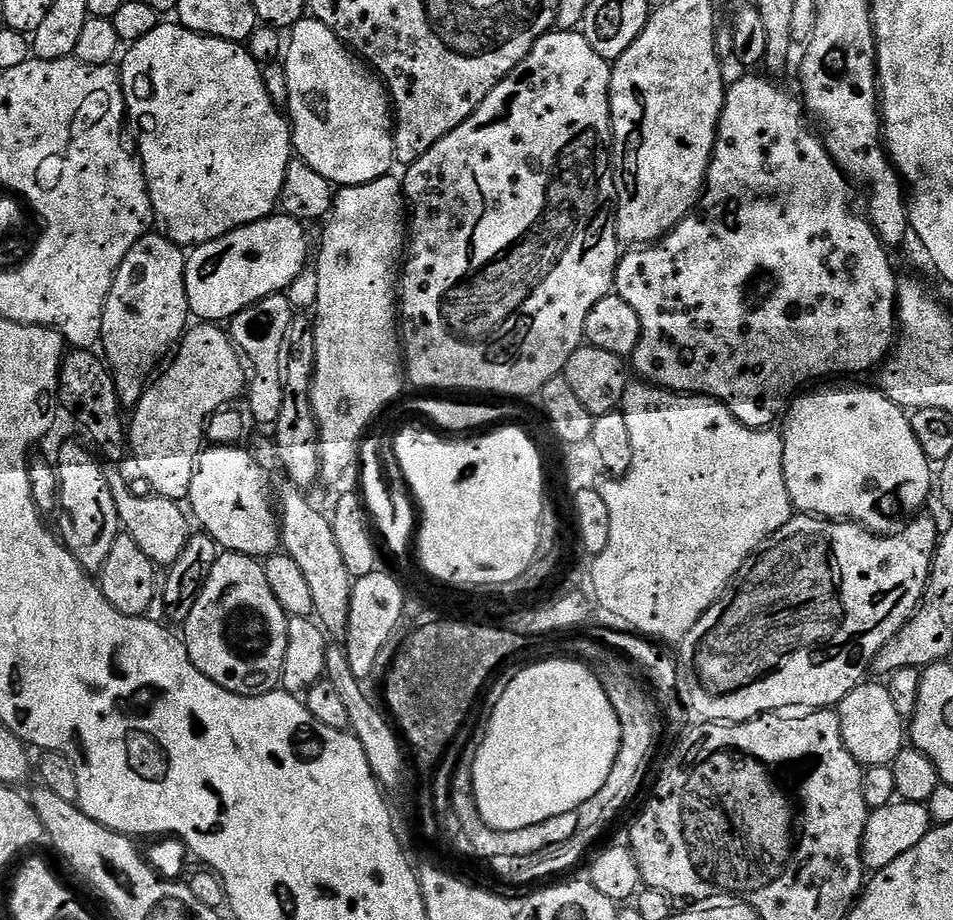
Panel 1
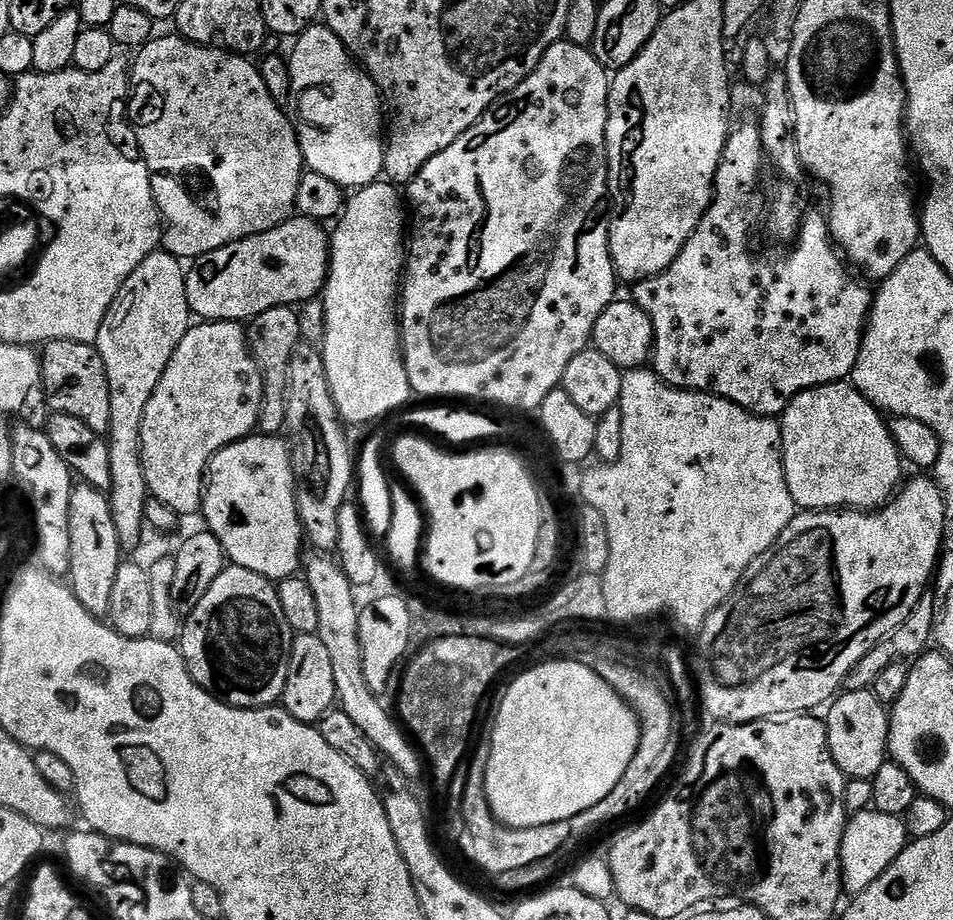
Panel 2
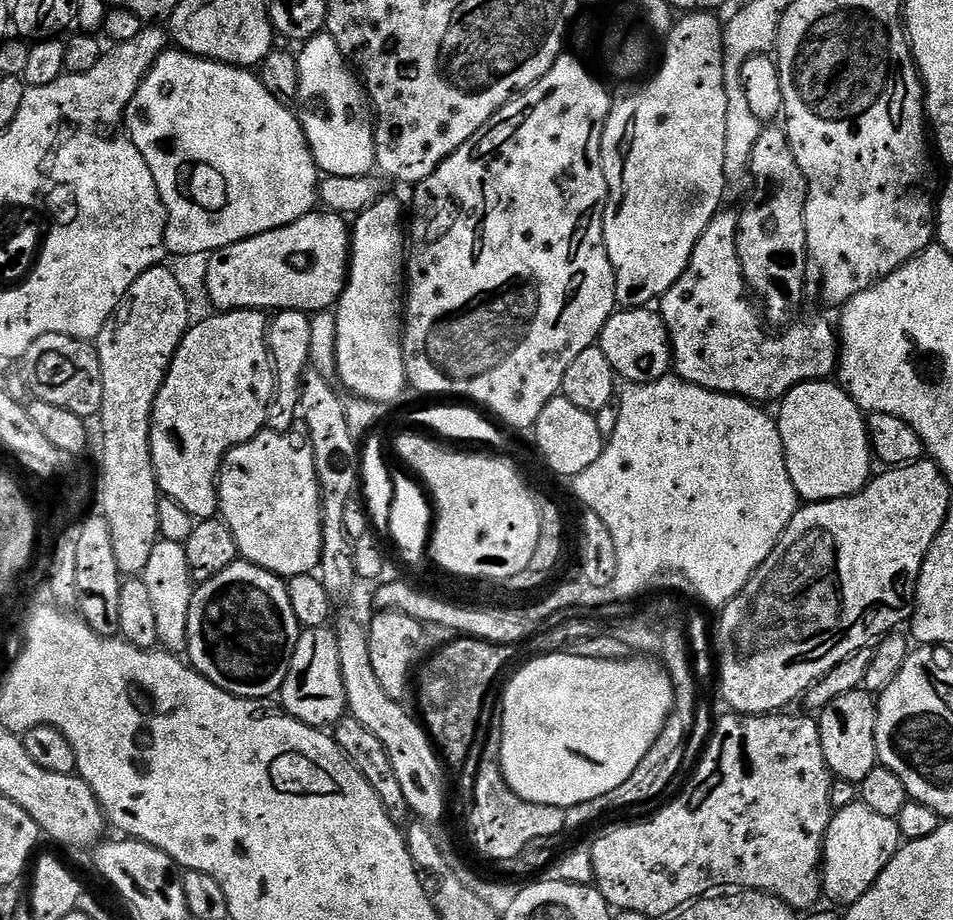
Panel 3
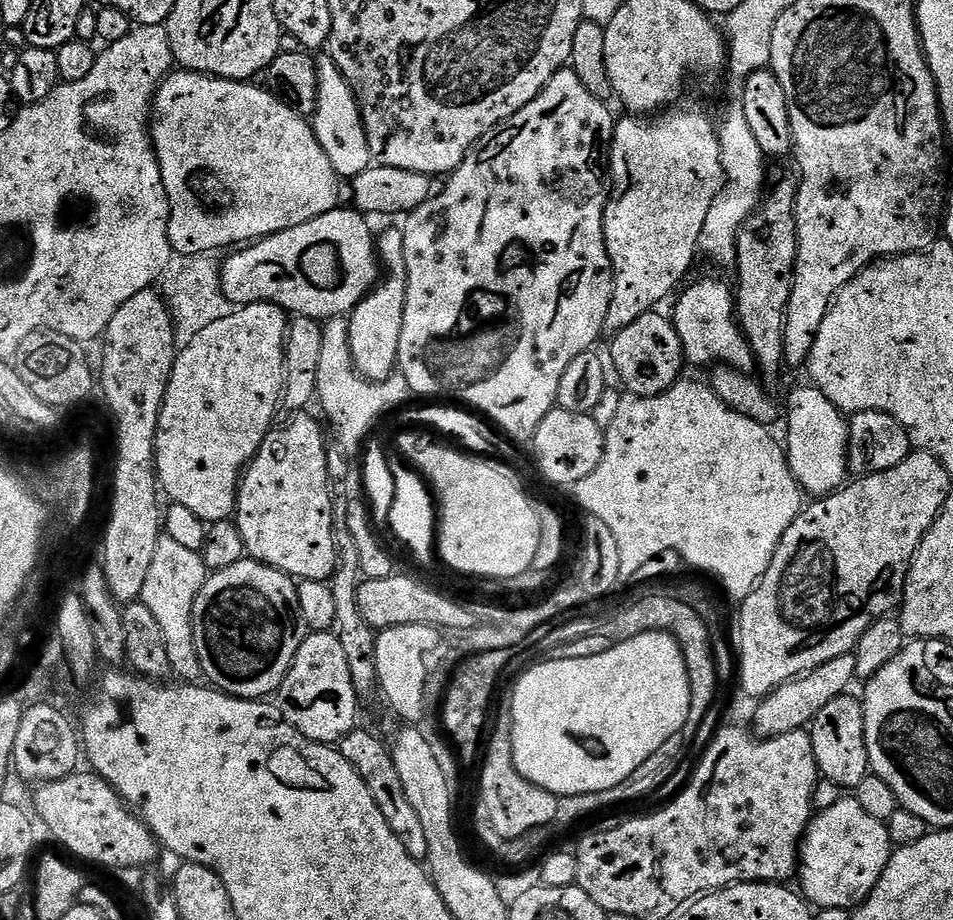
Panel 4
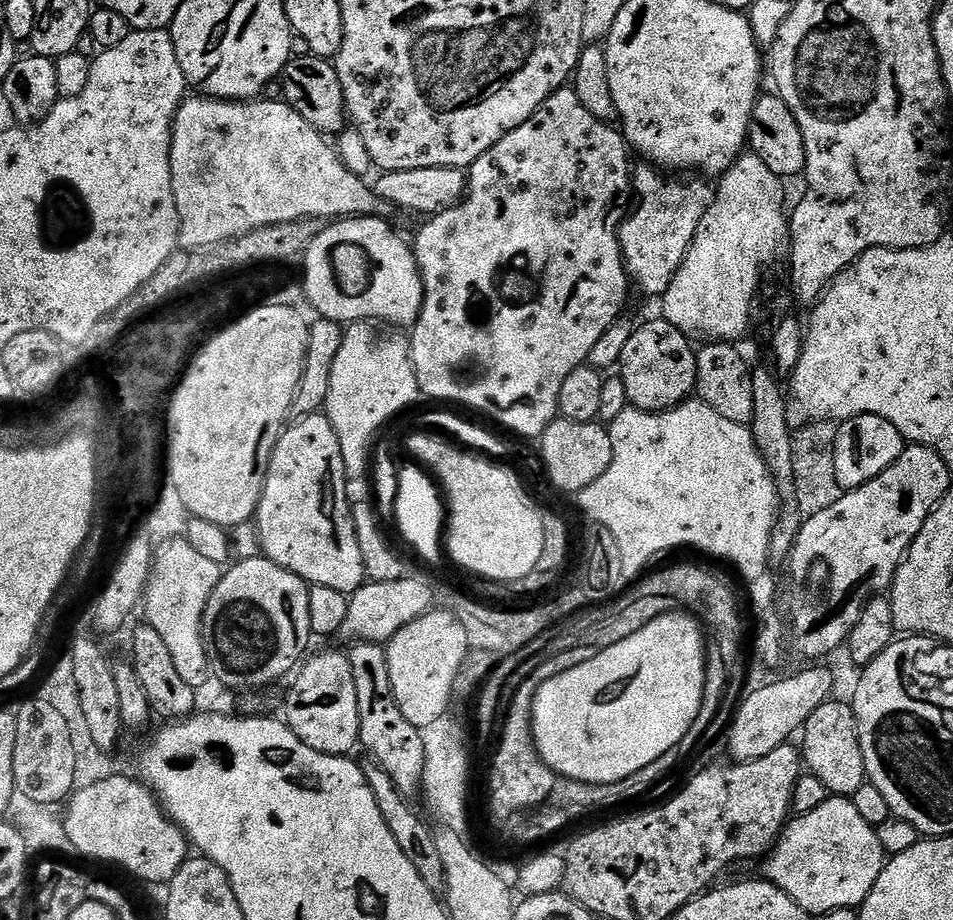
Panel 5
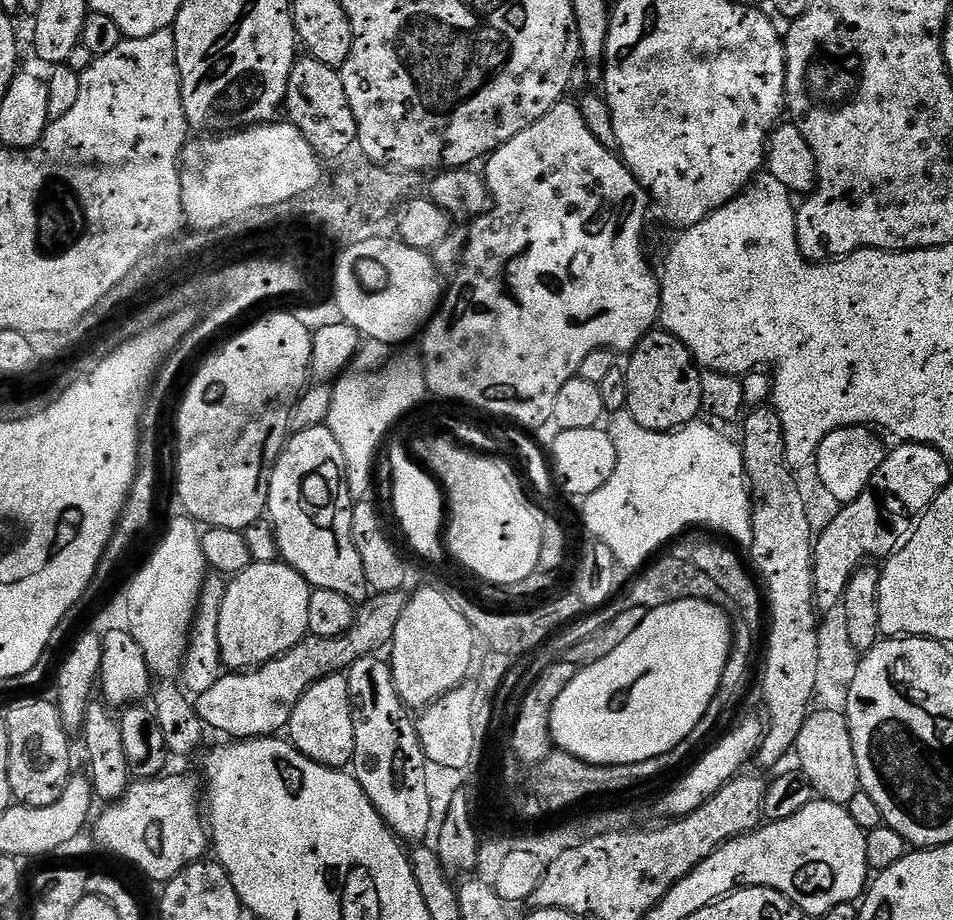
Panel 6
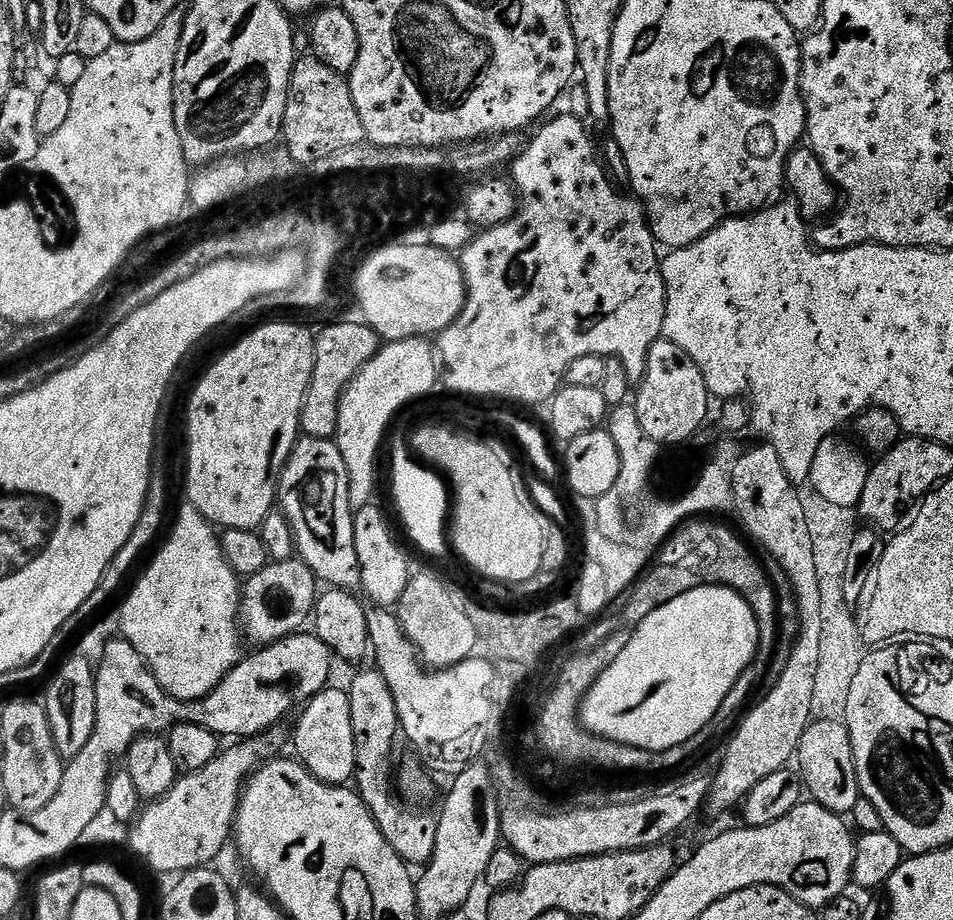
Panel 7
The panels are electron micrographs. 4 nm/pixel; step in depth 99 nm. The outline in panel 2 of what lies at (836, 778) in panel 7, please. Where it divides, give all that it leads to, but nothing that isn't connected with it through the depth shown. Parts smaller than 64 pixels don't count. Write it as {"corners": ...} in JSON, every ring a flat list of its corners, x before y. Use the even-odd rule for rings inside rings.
{"corners":[[863,688,857,692,841,691,827,705,828,745,834,754,834,762,843,770,845,777,871,780,882,770,889,759,888,735,889,709,876,697,875,691]]}

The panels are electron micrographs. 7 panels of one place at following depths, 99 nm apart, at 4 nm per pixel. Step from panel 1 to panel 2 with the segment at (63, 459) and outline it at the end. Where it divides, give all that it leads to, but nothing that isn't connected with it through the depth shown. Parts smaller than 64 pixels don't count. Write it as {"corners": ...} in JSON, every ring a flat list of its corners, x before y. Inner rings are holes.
{"corners":[[85,482,77,483,70,498,70,566,67,579,78,600,101,618,107,617,110,610,110,593,121,559,122,545,114,526,109,497]]}

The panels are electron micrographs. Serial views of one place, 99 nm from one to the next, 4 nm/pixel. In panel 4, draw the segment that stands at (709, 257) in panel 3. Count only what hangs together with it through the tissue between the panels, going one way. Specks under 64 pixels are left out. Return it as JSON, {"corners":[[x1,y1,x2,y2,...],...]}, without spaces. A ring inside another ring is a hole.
{"corners":[[700,280,679,293,676,313,671,313,672,325,678,330,685,361,709,366,728,365,744,373,754,368,752,351,739,323,734,322,734,292,720,280]]}

